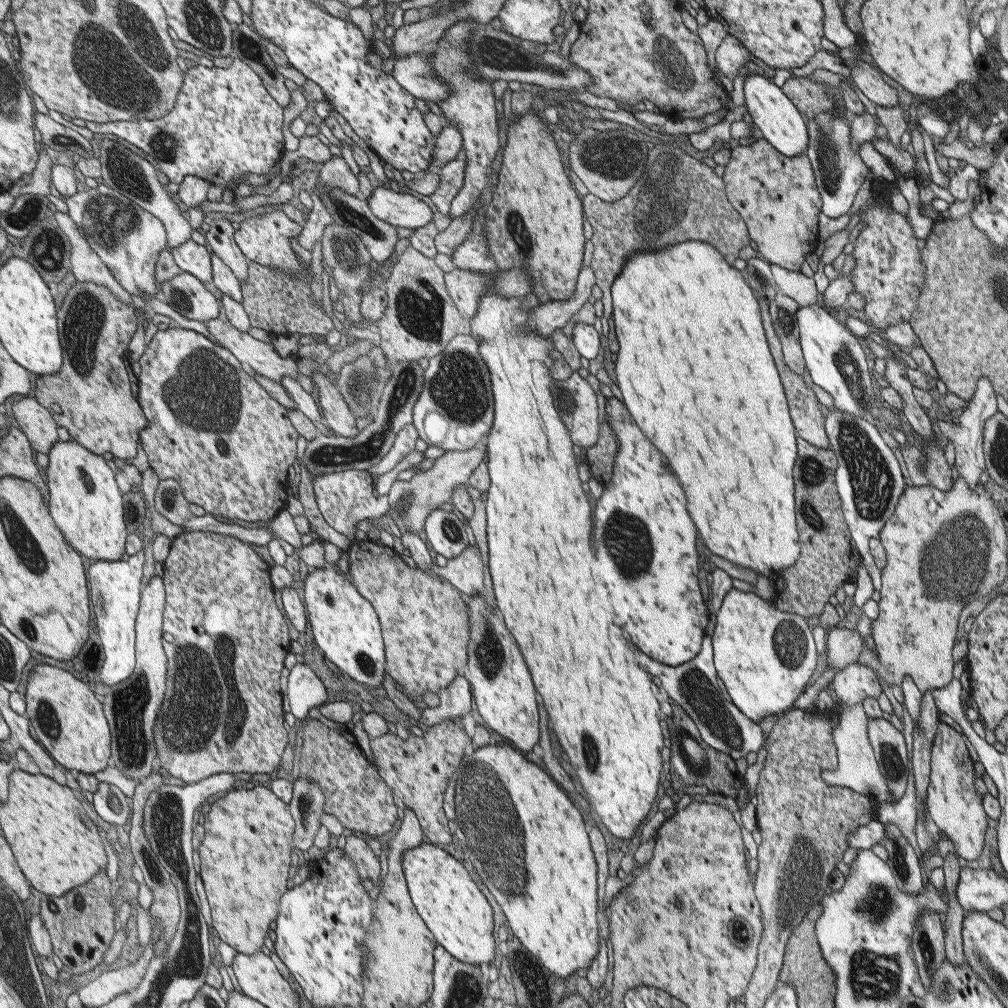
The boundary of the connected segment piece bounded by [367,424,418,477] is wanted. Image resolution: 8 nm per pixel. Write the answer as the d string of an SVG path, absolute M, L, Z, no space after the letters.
M407 424L397 433L392 447L382 459L368 468L369 475L379 475L389 472L397 462L401 462L409 452L415 450L415 440L418 434L412 424Z

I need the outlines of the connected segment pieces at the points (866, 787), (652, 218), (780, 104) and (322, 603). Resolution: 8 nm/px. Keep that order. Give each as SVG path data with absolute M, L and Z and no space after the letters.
M841 703L841 713L839 713L838 721L832 726L832 740L836 746L837 766L833 774L836 778L833 784L838 784L842 788L849 788L868 796L873 802L892 802L892 794L887 788L886 778L882 775L877 761L873 758L871 745L866 735L867 715L863 712L861 703L846 706Z
M662 141L650 146L645 173L635 181L635 184L627 191L627 194L613 202L603 202L600 198L587 193L584 198L584 213L589 216L589 224L592 235L589 241L593 247L592 261L589 264L594 274L594 284L601 289L602 316L600 317L601 334L608 335L608 318L612 316L612 298L610 289L613 281L624 267L625 261L635 253L643 250L658 250L667 248L689 240L697 240L713 246L729 262L737 258L737 252L749 244L744 222L739 220L739 213L735 212L725 200L723 194L723 182L719 176L713 174L711 166L705 166L697 162L695 158L679 150L676 145Z
M751 75L743 82L744 107L752 118L752 125L759 128L762 139L767 141L773 149L785 156L797 156L807 146L807 132L801 120L801 114L795 110L795 105L764 76Z
M339 569L311 570L305 583L304 601L315 643L323 656L355 682L376 687L385 675L384 644L372 604L357 594L355 586Z

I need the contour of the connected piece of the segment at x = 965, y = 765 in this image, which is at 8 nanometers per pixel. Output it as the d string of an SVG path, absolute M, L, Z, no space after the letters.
M938 721L936 733L930 747L930 775L926 788L925 803L928 815L938 830L953 844L957 856L975 860L983 848L983 832L987 822L986 812L981 810L981 800L973 788L973 762L967 756L963 735L952 727Z

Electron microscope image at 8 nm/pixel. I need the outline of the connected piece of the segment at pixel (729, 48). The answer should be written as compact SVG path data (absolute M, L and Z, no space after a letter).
M727 34L715 51L718 75L723 75L729 81L733 81L738 74L738 69L750 62L749 55L750 52L736 37Z

